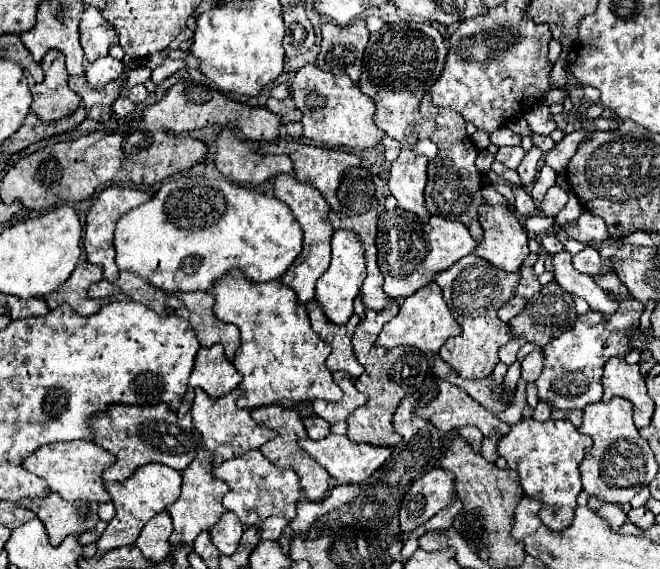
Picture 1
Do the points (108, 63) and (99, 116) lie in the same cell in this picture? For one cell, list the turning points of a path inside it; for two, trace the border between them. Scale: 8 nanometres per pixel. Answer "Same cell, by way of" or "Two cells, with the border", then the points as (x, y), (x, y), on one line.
Two cells, with the border (85, 75), (87, 83), (97, 91), (120, 78)

